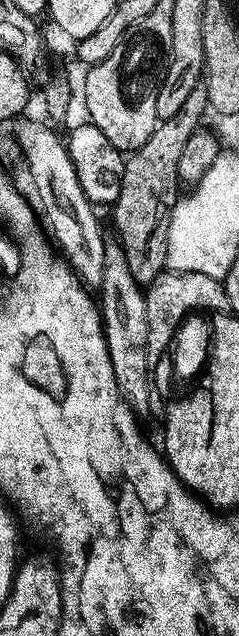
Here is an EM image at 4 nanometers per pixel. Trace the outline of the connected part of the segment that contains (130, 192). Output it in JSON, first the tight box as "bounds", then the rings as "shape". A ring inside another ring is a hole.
{"bounds":[111,84,208,288],"shape":[[[198,84],[191,88],[183,108],[175,112],[175,116],[160,119],[155,132],[151,132],[151,140],[125,158],[119,200],[113,203],[111,213],[113,226],[117,229],[115,238],[127,260],[127,268],[142,288],[148,287],[160,274],[166,273],[169,217],[179,197],[179,155],[183,153],[187,140],[191,140],[191,136],[202,125],[201,117],[208,110],[207,88]]]}

